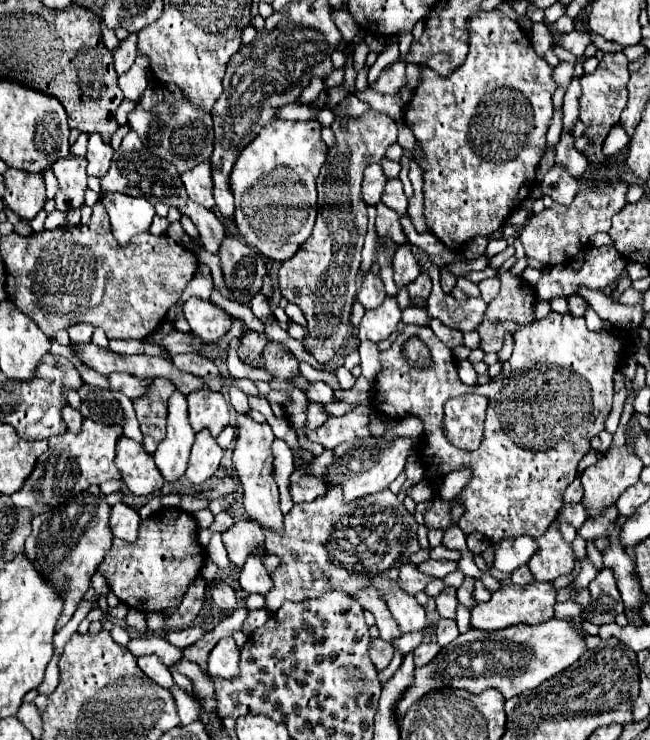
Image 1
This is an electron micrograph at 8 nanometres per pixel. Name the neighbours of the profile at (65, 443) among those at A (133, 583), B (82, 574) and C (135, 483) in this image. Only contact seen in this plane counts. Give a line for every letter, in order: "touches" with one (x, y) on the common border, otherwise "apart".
A: apart
B: touches (59, 504)
C: touches (114, 457)

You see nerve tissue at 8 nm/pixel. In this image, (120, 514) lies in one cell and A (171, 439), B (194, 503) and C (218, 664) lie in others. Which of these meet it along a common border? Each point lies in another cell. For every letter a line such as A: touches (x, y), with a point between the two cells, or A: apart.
A: apart
B: apart
C: apart

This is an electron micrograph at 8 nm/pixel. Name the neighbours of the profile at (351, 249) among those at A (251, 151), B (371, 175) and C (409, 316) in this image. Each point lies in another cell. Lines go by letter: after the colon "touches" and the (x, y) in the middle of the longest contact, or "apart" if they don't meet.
A: touches (316, 210)
B: touches (362, 181)
C: apart

